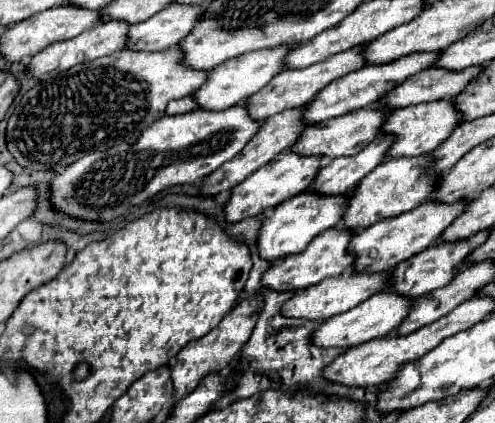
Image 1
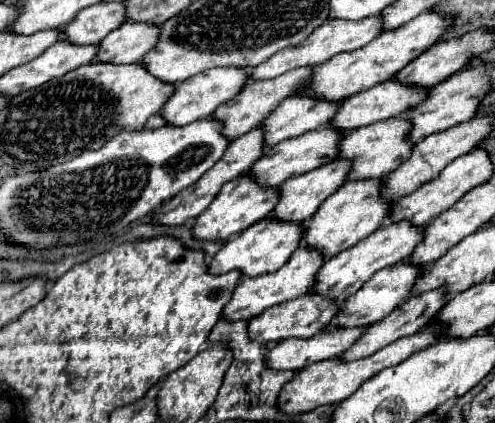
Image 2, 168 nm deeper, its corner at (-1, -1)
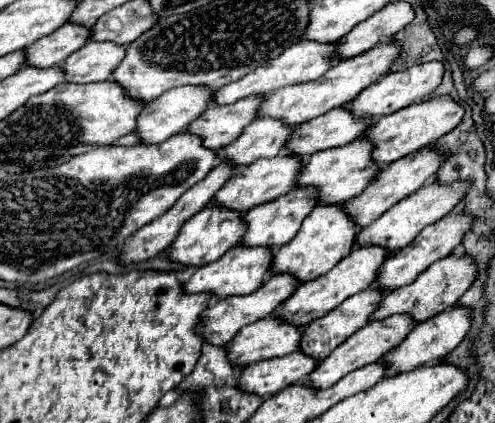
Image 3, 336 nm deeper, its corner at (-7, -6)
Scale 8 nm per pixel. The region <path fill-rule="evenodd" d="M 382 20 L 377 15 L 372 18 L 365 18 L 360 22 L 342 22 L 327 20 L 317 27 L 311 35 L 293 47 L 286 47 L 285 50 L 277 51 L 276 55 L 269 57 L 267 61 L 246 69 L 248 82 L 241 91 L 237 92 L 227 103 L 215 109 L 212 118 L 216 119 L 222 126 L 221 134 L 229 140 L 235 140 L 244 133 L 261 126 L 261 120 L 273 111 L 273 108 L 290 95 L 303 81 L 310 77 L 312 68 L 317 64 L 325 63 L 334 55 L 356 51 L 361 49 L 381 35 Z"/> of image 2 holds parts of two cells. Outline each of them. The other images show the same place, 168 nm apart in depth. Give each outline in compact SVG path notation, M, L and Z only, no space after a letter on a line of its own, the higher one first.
M377 15L372 16L372 18L362 19L360 22L327 20L317 27L311 35L308 35L303 42L293 47L286 47L285 50L277 51L276 55L269 57L267 61L256 65L256 67L246 69L248 80L257 82L259 80L274 79L286 71L303 67L316 67L317 64L329 61L334 55L361 49L361 47L381 35L381 29L382 20Z
M303 67L286 71L274 79L246 82L243 89L237 92L237 95L234 95L227 103L223 103L217 107L212 114L212 118L216 119L222 126L221 134L223 134L226 139L235 140L237 137L244 135L244 133L248 133L260 127L261 120L265 119L265 116L269 115L269 112L273 111L273 108L281 103L282 99L294 95L294 90L298 88L303 81L309 79L310 72L312 72L312 68Z

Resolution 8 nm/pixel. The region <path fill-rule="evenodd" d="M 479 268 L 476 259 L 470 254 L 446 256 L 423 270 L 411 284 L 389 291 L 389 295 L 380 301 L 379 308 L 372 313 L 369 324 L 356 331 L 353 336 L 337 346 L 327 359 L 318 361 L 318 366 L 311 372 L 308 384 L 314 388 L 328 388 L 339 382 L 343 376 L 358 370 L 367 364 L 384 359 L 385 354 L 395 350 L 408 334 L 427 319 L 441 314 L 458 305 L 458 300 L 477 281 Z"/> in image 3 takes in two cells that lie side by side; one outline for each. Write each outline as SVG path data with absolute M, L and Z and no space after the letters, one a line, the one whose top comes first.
M470 254L446 256L443 260L431 264L427 270L423 270L411 284L389 291L389 295L380 301L376 312L372 313L371 321L384 320L384 318L393 315L411 315L416 323L423 323L425 320L458 305L458 300L477 281L478 275L479 268L476 259Z
M393 315L384 320L374 320L369 322L363 328L356 331L353 336L345 340L337 346L327 359L318 361L318 366L311 372L308 378L308 384L314 388L328 388L339 382L343 376L347 376L350 372L358 370L367 364L384 359L385 354L395 350L408 334L417 327L417 323L412 319L411 315Z

